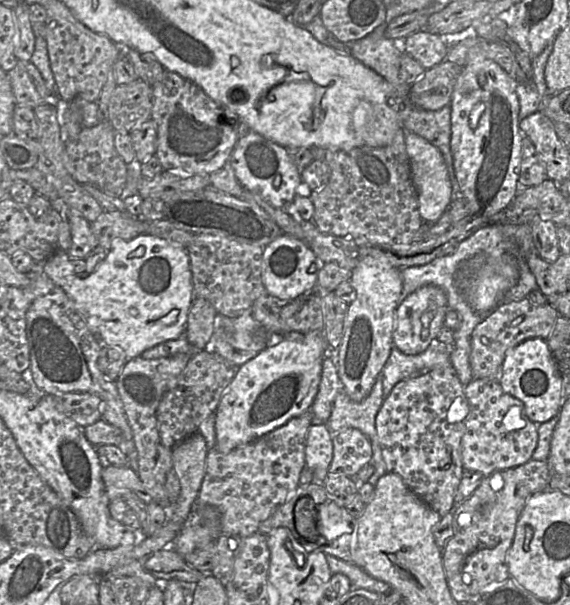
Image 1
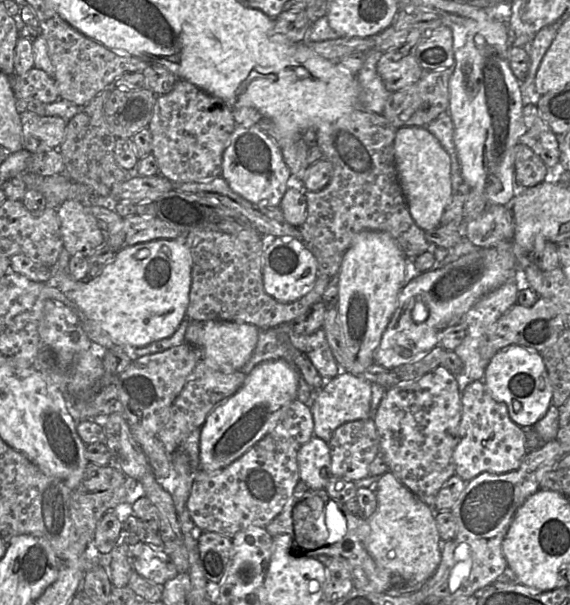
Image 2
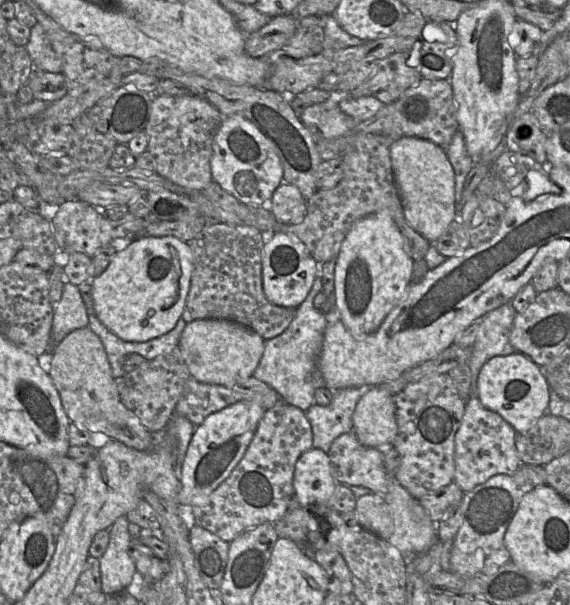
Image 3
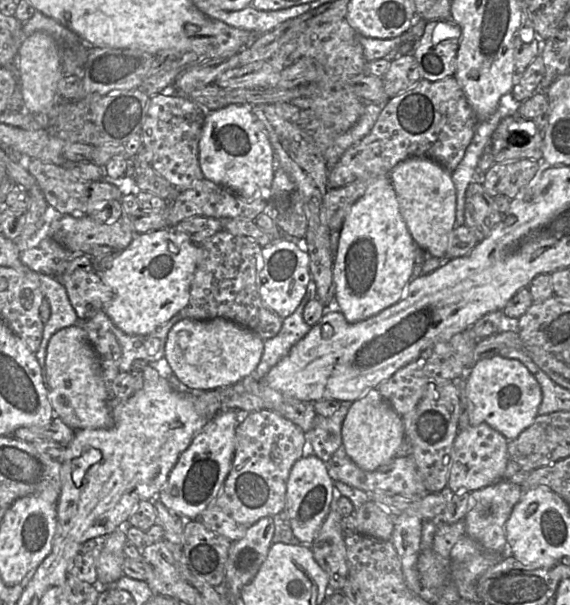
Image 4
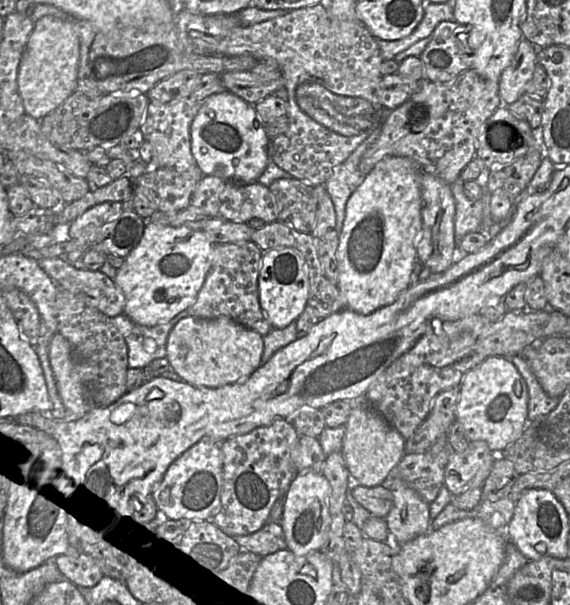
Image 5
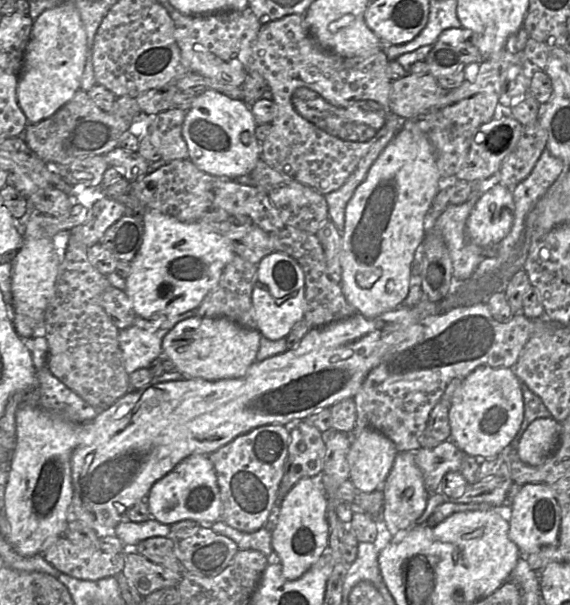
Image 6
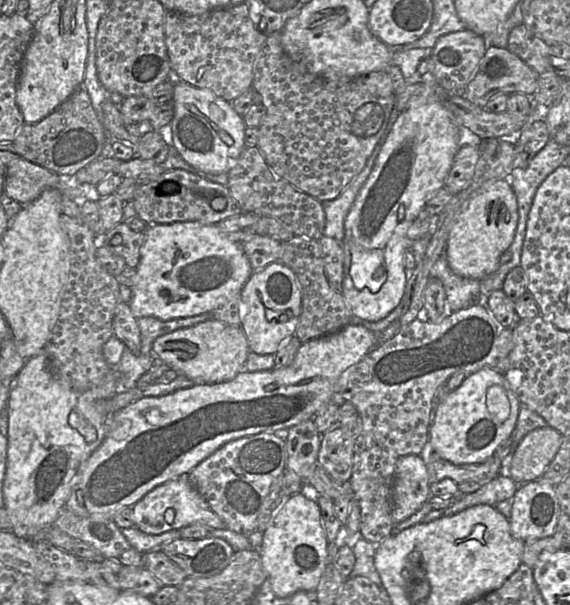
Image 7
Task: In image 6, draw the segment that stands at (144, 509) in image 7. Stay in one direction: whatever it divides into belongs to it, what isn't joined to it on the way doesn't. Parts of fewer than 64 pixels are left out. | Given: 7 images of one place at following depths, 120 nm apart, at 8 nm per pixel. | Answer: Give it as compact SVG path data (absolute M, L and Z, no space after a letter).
M192 454L179 462L168 474L155 482L145 499L151 519L171 525L194 520L201 526L214 523L221 517L221 499L216 473L209 455Z

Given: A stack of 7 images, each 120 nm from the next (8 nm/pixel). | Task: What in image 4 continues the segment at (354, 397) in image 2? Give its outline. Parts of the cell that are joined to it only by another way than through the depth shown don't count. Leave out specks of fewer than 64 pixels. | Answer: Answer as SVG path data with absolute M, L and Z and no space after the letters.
M342 401L340 408L331 417L317 414L311 430L306 433L313 453L326 464L342 446L342 426L351 404Z

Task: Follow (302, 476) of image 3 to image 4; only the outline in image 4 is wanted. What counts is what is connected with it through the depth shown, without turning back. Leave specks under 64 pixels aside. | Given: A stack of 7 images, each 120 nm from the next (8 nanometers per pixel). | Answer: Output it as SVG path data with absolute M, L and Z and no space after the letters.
M315 454L302 456L293 465L287 482L285 514L292 532L300 544L311 546L327 517L331 503L337 500L335 482L329 475L328 464Z

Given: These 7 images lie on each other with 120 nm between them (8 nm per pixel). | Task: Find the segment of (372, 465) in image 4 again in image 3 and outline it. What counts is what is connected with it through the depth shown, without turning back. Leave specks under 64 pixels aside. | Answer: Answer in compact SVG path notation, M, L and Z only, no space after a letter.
M382 386L371 387L357 402L352 432L365 446L384 451L397 434L393 394Z

